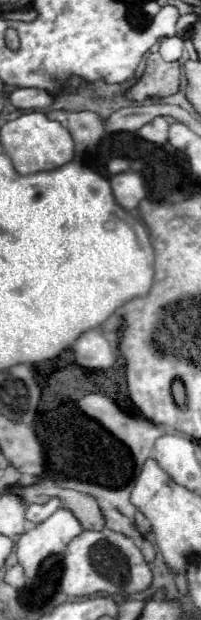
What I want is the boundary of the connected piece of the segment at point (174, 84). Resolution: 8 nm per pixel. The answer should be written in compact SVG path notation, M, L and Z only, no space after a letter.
M160 53L148 55L148 65L144 75L128 89L126 97L132 101L160 99L176 93L180 87L180 65L168 63L160 57Z

